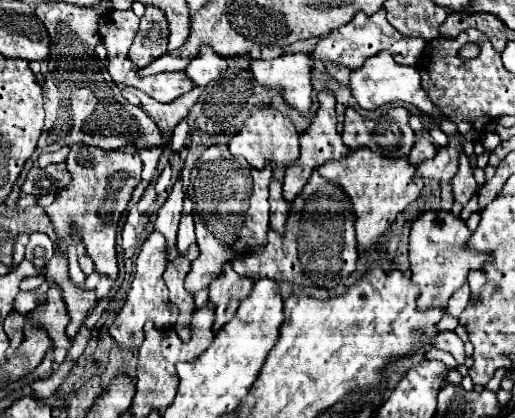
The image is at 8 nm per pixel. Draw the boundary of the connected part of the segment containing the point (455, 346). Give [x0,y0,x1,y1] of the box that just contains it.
[435,331,465,363]

